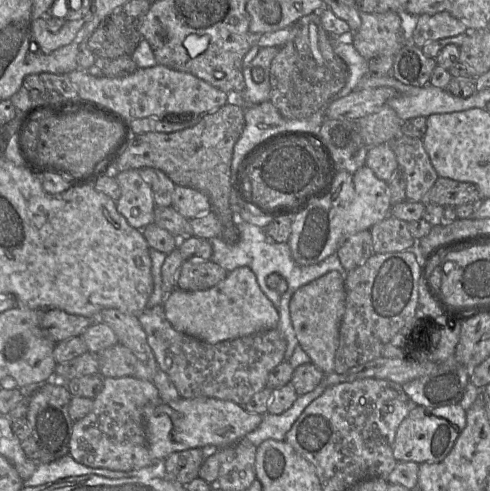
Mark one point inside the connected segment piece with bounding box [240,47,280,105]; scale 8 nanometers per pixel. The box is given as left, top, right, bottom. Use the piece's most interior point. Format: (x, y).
(256, 76)

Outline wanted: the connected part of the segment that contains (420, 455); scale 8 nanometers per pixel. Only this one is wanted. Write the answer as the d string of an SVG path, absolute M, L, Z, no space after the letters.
M460 404L437 408L416 406L400 423L393 442L393 456L397 462L416 462L418 465L442 461L466 426L466 410Z

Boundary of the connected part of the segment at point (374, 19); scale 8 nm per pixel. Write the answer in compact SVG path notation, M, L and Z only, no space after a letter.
M399 12L361 13L361 19L361 27L353 34L352 44L367 61L379 55L394 56L405 45L405 39L400 28L401 17Z

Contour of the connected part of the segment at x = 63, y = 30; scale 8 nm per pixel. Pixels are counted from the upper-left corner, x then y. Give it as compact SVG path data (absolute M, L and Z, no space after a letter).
M64 9L64 12L66 13L63 17L63 19L65 18L65 22L56 32L52 32L48 29L48 23L52 24L54 22L47 17L49 11L44 12L41 17L36 19L32 24L34 42L44 54L50 54L54 50L71 43L83 24L92 19L91 11L77 20L66 19L73 15L74 11Z

